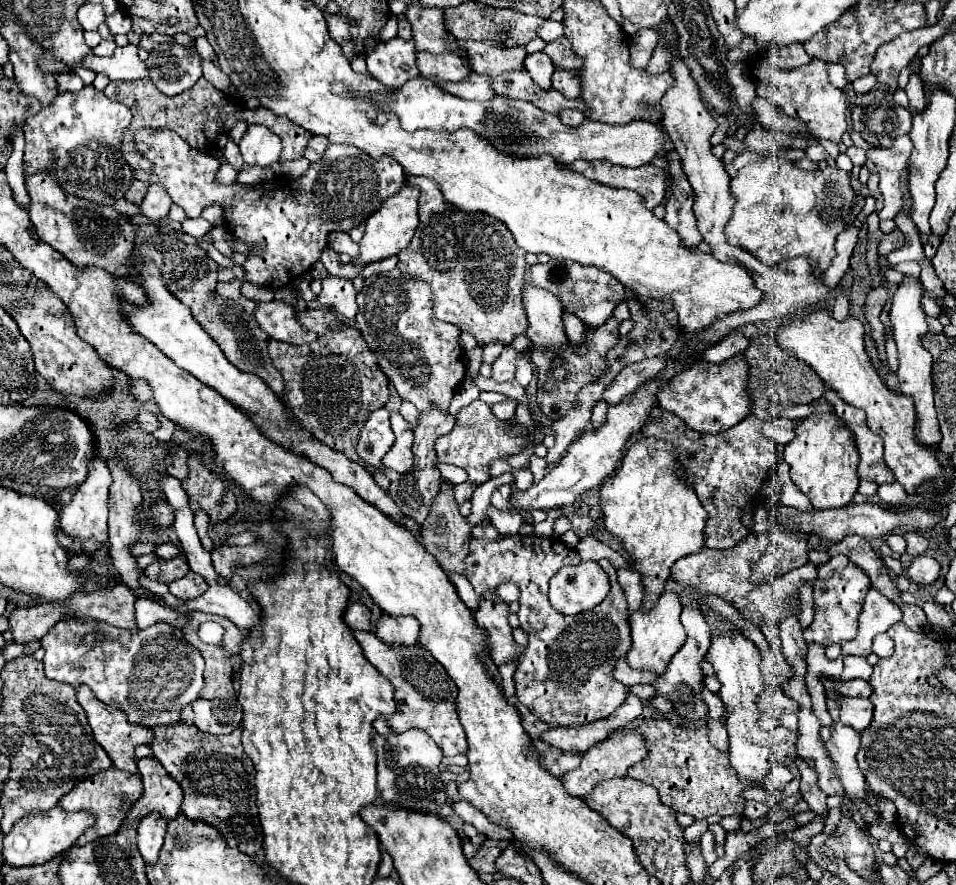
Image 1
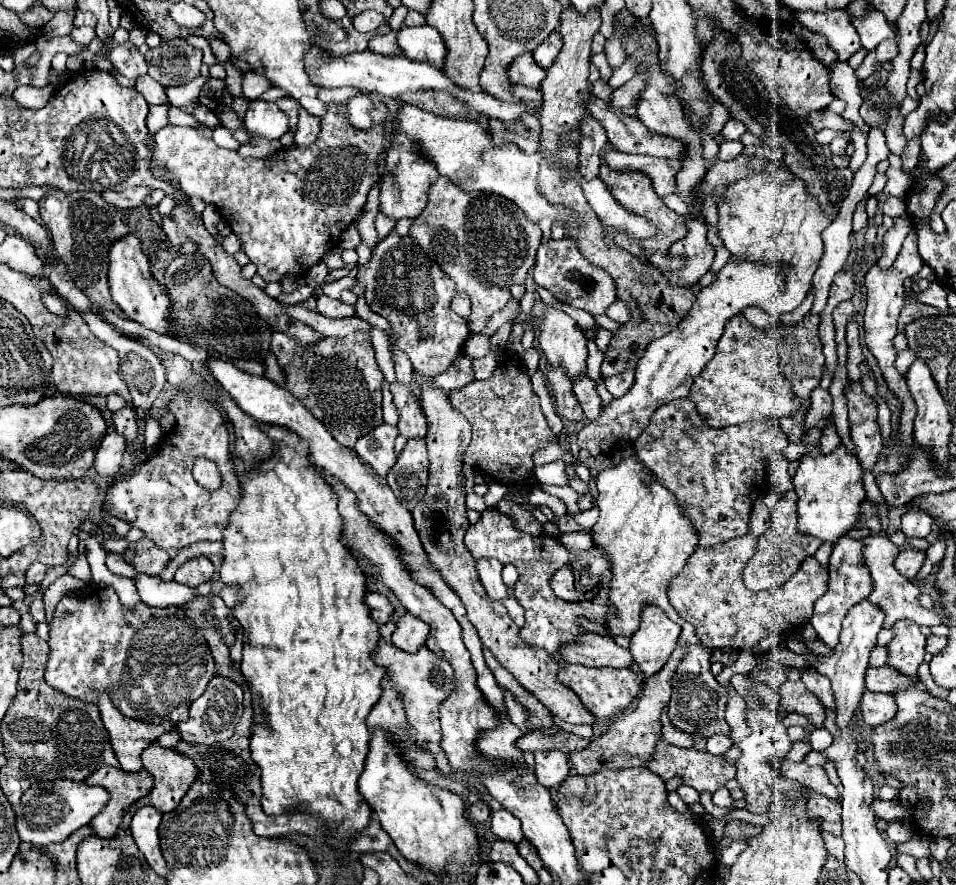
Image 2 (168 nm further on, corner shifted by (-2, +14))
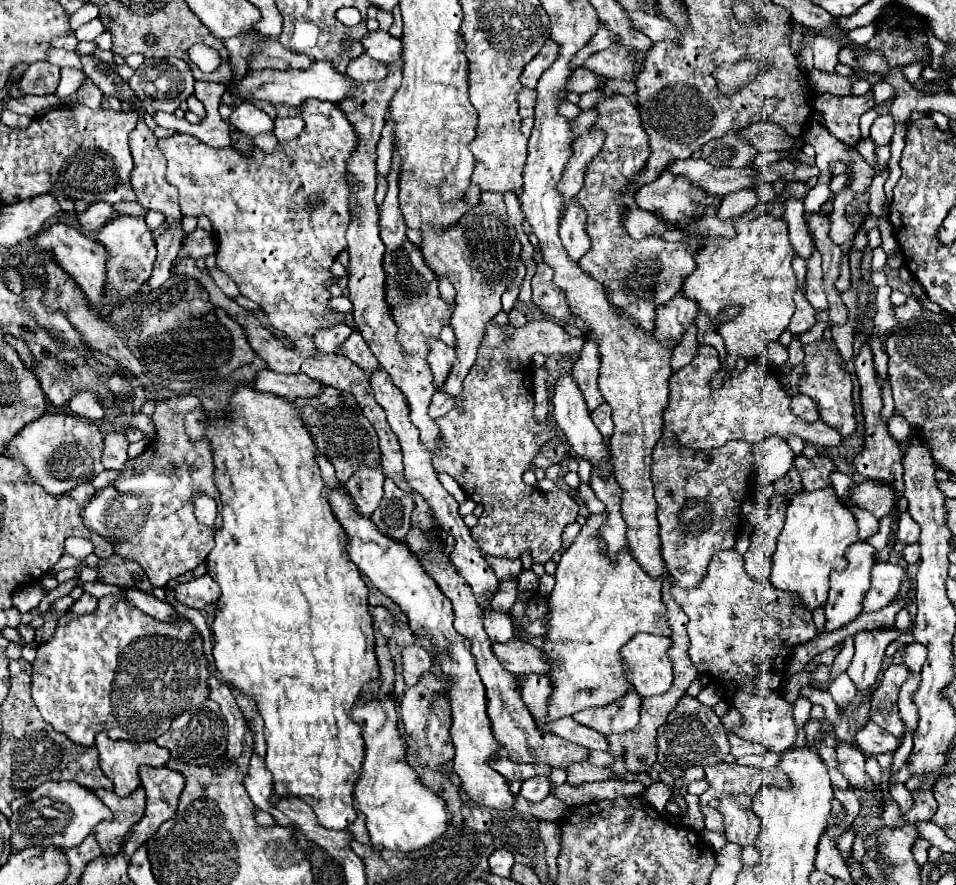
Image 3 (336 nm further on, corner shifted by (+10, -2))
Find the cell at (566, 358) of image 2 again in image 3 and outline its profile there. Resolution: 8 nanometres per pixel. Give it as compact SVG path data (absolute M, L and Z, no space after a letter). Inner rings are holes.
M562 370L556 378L554 384L554 392L552 392L552 416L556 420L556 424L560 426L560 430L566 434L568 444L576 450L578 456L586 456L594 468L600 468L602 476L608 476L608 450L602 444L602 436L598 432L598 428L594 426L592 418L590 418L590 410L584 402L584 396L580 392L580 388L576 388L576 380L572 376L572 370Z

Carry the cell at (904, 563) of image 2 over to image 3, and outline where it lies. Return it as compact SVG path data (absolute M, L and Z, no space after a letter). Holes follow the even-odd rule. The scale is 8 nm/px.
M890 562L874 564L872 586L864 600L864 612L888 606L898 596L904 578L906 578L906 568L902 564L890 564Z

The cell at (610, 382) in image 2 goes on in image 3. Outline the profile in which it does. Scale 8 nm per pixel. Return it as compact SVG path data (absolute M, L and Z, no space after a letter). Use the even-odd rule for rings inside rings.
M600 404L594 412L592 412L592 422L596 424L596 428L600 430L602 436L612 436L612 410L608 408L608 404Z

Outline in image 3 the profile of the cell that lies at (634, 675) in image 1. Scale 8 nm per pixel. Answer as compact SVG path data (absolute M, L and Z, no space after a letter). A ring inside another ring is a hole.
M508 640L506 644L494 644L494 652L498 660L504 664L504 668L512 674L520 672L552 672L552 664L548 664L548 654L528 642Z

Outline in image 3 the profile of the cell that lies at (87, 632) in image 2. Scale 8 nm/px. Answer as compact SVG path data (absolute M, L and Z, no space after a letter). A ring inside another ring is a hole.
M114 596L100 598L98 608L90 614L64 614L52 638L38 644L32 666L32 698L42 718L84 746L92 746L98 732L108 732L112 740L156 740L168 732L176 716L208 698L208 666L196 628L190 622L160 624L156 618L144 612L140 614L138 608Z

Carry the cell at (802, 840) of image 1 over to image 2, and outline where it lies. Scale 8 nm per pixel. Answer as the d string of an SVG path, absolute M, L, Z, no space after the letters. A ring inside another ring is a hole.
M735 820L726 826L724 837L736 839L752 838L760 834L761 831L761 826L744 825L742 821Z

